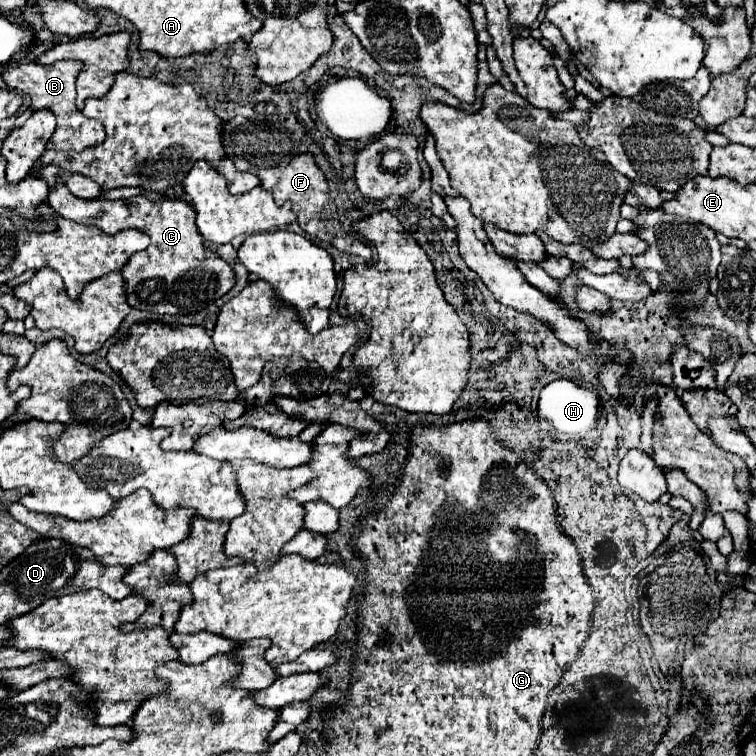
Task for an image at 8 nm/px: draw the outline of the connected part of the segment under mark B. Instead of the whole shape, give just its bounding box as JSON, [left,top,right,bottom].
[3,62,105,150]

